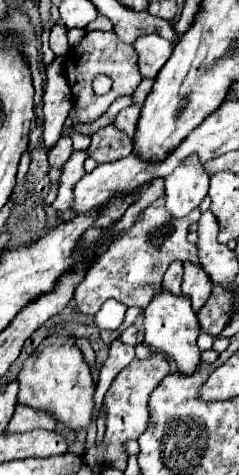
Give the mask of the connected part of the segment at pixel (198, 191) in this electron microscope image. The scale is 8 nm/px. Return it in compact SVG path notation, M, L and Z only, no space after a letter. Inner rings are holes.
M197 154L187 156L181 166L177 166L169 176L165 176L165 194L167 194L167 212L173 218L187 216L209 190L209 172L205 164L199 162Z

